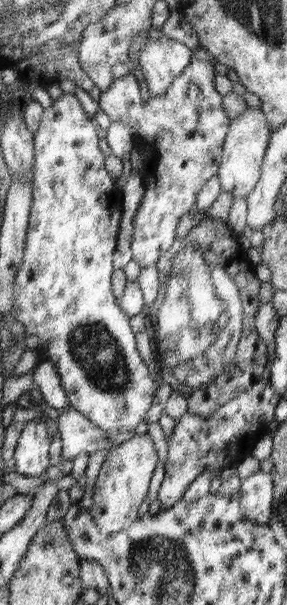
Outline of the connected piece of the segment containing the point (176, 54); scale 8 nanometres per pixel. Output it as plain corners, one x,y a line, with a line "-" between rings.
161,37
158,41
147,41
138,52
138,64
149,94
160,95
173,84
192,61
195,51
178,41

